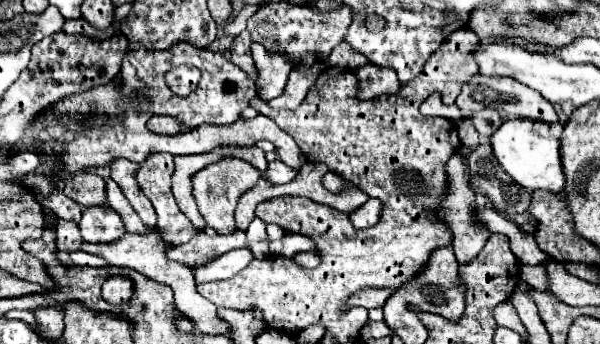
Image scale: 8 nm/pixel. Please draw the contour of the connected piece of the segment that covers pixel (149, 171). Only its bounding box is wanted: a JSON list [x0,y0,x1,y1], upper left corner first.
[136,153,192,245]

